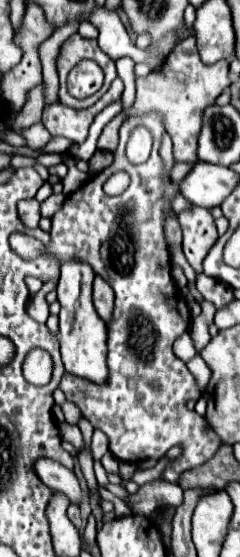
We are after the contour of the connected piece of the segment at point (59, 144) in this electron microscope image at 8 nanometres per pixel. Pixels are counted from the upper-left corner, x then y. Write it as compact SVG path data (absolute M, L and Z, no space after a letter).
M55 137L50 142L41 148L41 153L64 153L72 146L72 142L64 137Z

